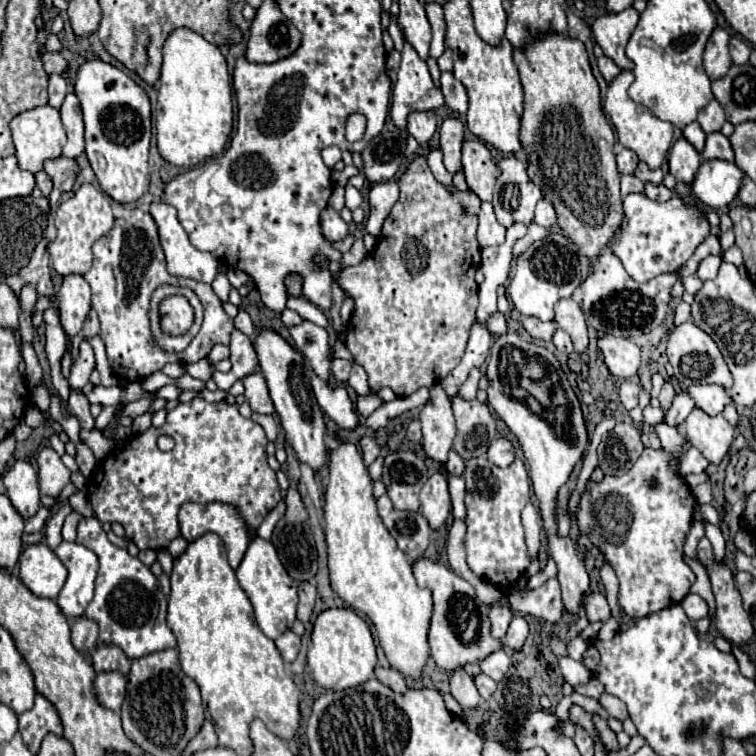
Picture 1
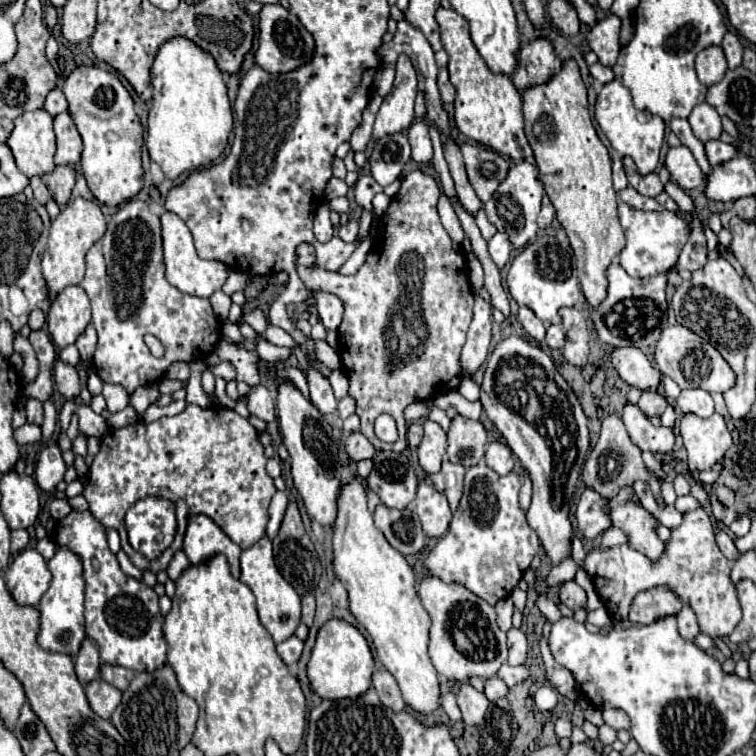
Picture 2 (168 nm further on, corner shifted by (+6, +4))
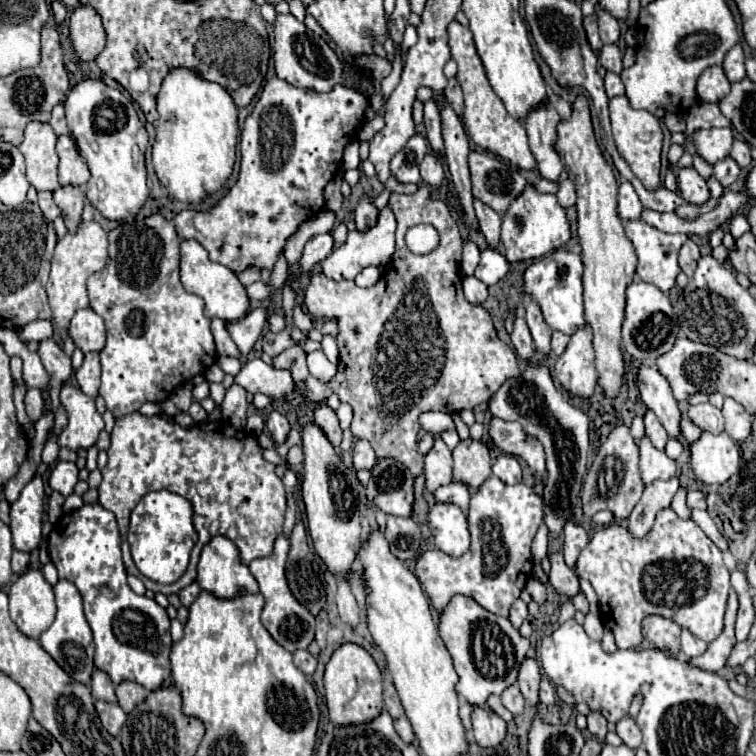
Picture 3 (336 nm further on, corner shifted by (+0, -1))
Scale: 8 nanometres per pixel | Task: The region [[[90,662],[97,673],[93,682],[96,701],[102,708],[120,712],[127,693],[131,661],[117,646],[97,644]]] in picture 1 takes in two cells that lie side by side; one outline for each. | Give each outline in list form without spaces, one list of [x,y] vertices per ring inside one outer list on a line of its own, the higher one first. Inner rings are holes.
[[[97,644],[97,648],[91,654],[90,662],[97,674],[116,671],[124,675],[124,678],[128,678],[131,670],[131,661],[120,648],[114,645]]]
[[[116,671],[96,674],[93,694],[102,708],[120,712],[127,693],[127,678]]]

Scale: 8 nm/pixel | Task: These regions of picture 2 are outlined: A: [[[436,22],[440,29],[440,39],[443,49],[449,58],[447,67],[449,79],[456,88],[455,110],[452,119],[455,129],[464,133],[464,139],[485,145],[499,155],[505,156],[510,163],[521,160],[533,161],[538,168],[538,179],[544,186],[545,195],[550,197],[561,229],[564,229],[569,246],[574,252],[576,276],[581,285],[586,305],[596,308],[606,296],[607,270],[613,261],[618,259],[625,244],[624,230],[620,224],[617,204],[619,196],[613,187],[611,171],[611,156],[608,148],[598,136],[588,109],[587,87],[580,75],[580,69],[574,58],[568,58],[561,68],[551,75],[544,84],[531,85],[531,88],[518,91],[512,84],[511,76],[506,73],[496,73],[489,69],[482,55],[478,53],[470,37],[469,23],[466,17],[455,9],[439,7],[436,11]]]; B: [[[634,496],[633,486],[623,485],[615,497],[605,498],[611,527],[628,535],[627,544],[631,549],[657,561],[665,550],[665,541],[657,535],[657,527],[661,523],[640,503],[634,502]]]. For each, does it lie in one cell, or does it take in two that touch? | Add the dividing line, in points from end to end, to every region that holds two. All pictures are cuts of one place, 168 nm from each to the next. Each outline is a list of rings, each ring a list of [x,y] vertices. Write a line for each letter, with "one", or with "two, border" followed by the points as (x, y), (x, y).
A: two, border (521, 92), (524, 133), (532, 150), (533, 161)
B: one

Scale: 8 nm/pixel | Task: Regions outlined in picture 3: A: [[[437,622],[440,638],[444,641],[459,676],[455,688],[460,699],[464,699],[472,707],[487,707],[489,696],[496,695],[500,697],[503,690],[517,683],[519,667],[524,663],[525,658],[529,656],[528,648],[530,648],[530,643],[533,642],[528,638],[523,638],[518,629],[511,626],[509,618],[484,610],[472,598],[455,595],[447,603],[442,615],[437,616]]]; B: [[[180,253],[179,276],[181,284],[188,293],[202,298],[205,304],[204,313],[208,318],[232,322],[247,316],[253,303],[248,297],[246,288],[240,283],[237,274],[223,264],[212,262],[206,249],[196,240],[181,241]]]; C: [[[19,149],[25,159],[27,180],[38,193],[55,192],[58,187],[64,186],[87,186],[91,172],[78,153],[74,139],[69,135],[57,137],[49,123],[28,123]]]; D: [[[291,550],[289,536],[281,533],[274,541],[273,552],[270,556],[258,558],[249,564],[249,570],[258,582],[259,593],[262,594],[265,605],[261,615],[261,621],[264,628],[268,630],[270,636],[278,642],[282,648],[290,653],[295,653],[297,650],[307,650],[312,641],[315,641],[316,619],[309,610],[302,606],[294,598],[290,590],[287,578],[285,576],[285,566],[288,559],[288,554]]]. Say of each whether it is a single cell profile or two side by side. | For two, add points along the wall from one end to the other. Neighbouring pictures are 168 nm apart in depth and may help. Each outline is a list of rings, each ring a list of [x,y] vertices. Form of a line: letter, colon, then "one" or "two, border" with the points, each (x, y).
A: one
B: one
C: two, border (57, 137), (55, 149), (58, 157), (57, 180), (60, 186)
D: one

